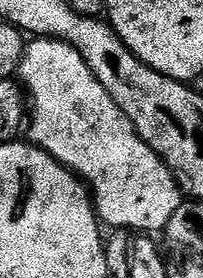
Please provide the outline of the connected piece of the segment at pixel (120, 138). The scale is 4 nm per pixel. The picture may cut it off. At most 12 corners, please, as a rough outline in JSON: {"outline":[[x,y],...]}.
{"outline":[[28,42],[30,142],[100,224],[166,232],[185,202],[85,57]]}

